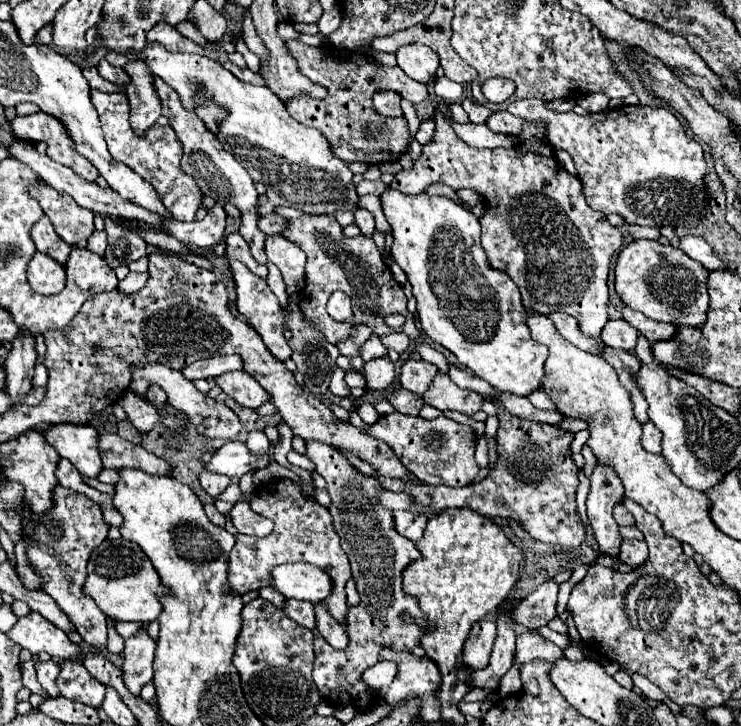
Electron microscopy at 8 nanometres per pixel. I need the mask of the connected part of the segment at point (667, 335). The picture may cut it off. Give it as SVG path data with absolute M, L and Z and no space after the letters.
M622 308L622 316L628 324L632 324L640 334L644 334L650 342L658 342L658 340L670 340L676 336L676 326L674 324L666 324L666 322L656 322L656 320L648 320L644 314L634 312L630 308Z

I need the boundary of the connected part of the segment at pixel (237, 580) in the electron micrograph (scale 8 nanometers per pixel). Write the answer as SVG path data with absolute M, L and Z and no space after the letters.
M282 480L282 482L286 484L286 492L278 492L276 488L266 488L266 490L260 490L258 496L254 496L250 508L260 516L266 516L268 520L272 520L274 530L264 538L241 533L236 535L236 546L232 548L230 560L228 560L228 586L232 588L234 594L242 596L244 592L272 586L272 576L270 576L272 568L286 562L310 562L330 574L334 582L334 590L324 602L330 614L340 624L344 624L346 612L348 612L344 584L350 578L350 562L340 546L340 538L334 532L332 516L316 500L302 496L300 486L296 482L290 482L290 480Z

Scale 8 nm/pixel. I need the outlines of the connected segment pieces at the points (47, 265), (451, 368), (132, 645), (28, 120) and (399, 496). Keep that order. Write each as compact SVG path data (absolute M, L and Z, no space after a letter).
M36 252L28 264L28 284L30 284L32 292L36 292L36 294L54 296L64 290L66 272L50 256Z
M448 364L448 374L450 374L452 382L454 382L454 384L458 384L460 388L470 388L470 390L474 390L474 392L488 394L488 396L498 394L498 390L496 390L496 388L492 388L488 382L484 382L484 380L476 378L474 374L470 374L470 372L466 372L466 370L462 370L462 368L458 368L458 366L454 366L454 364Z
M144 626L140 628L138 634L126 640L122 676L124 676L126 688L132 694L140 694L142 686L152 680L154 650L156 650L156 642L148 636Z
M36 112L30 116L16 116L12 122L14 136L26 142L46 142L48 144L48 156L54 162L60 162L68 168L72 168L80 178L84 180L96 180L98 172L96 168L78 152L72 148L72 140L66 134L66 128L50 114Z
M384 492L380 494L380 502L384 504L384 508L388 506L392 512L394 510L410 510L410 496L404 494L404 492Z

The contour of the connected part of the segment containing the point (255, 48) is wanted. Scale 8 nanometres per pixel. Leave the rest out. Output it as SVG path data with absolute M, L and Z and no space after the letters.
M246 12L246 16L244 16L242 30L244 30L244 42L246 42L246 46L248 46L260 60L264 60L264 58L268 56L268 52L264 50L264 44L262 44L262 40L258 38L258 34L256 34L256 30L254 30L254 26L252 26L252 18L250 18L248 12Z

